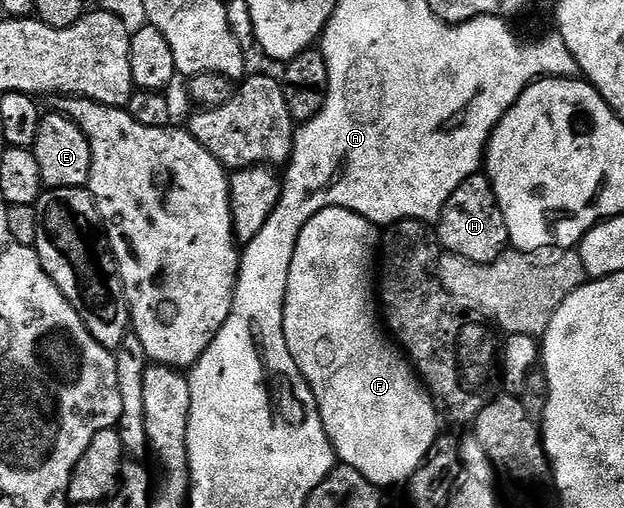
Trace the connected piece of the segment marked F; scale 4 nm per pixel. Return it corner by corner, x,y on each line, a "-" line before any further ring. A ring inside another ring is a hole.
326,208
317,213
303,227
297,238
297,246
289,270
283,325
285,326
287,345
293,354
293,358
299,361
299,369
302,370
309,383
317,389
319,412
323,415
323,425
327,427
327,432
331,436
331,442
335,446
338,459
344,464
351,464
357,470
361,470
361,474
365,474
365,478
369,478
369,482
387,490
390,489
390,484
402,485
410,479
412,474
423,464
423,461
431,456
436,440
441,435
441,429
439,429
441,412
437,407
435,397
431,395
427,385
423,383
419,373
416,372
414,364
401,351
400,345
385,331
385,324
381,319
381,308
377,303
377,284
375,281
377,276
377,249
380,247
379,236
375,233
374,226
363,216
366,215
362,211
350,208

